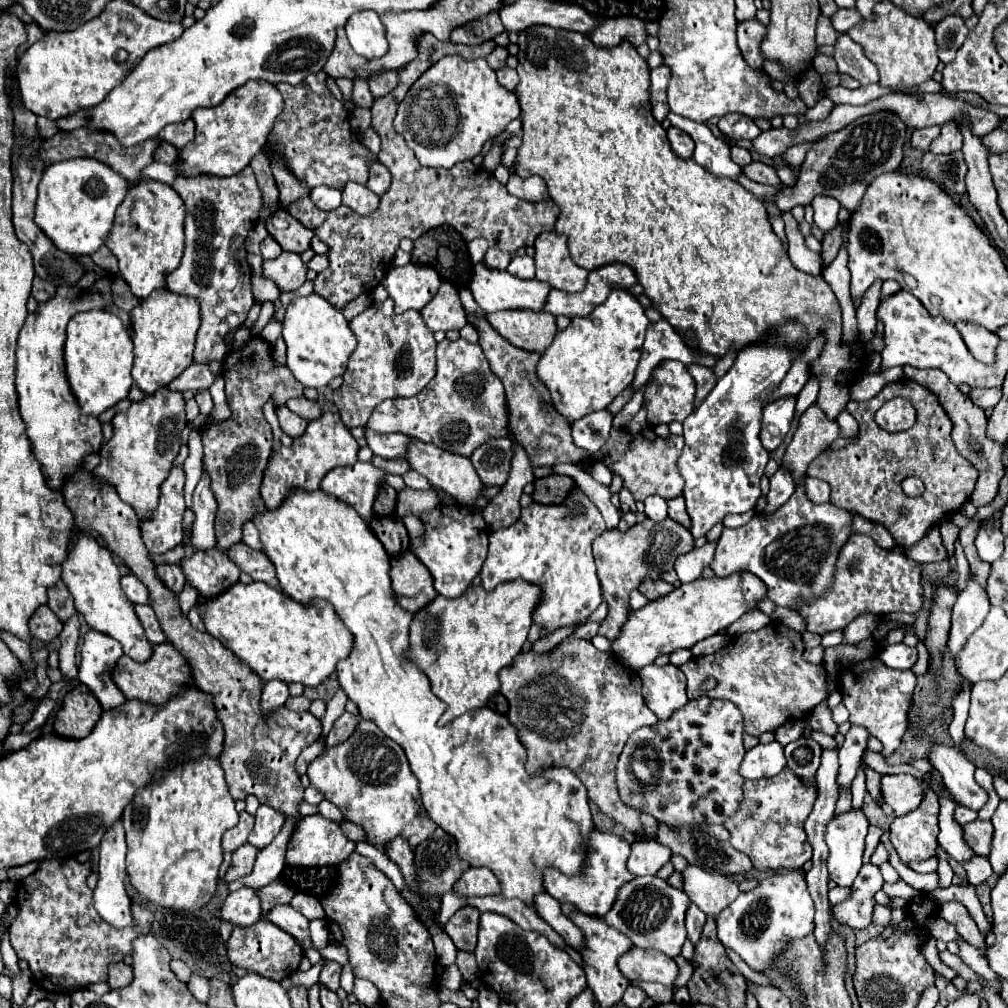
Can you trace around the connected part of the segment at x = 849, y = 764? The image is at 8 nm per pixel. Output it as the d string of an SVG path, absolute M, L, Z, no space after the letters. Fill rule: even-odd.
M852 725L848 729L848 733L844 735L844 745L838 749L838 761L840 761L838 777L836 777L838 795L850 793L850 787L852 787L852 781L858 773L858 765L864 755L868 737L870 737L868 729L860 727L860 725Z

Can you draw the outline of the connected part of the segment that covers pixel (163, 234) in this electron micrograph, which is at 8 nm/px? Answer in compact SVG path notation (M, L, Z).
M142 181L128 191L128 197L116 209L114 225L106 247L120 265L120 275L138 299L166 287L166 277L180 265L184 253L184 203L178 193L158 181Z

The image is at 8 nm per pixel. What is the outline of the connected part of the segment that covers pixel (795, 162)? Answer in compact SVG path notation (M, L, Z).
M800 143L796 147L790 147L784 155L782 155L782 161L788 165L788 167L798 167L802 161L804 161L804 155L806 151L812 147L812 143Z

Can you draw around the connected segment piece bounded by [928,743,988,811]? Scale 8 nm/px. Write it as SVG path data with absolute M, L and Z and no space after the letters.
M934 743L932 751L928 753L930 765L942 775L944 785L948 785L948 791L964 805L974 811L978 811L988 795L986 791L974 781L974 765L952 745Z

